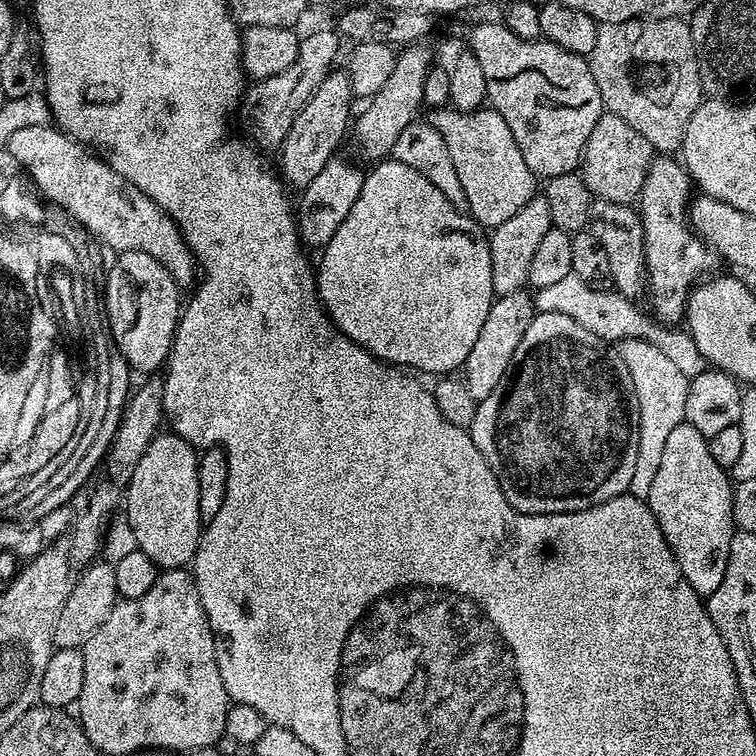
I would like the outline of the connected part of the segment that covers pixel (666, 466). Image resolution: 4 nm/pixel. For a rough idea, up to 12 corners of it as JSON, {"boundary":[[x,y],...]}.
{"boundary":[[687,422],[646,501],[706,598],[730,558],[733,481]]}

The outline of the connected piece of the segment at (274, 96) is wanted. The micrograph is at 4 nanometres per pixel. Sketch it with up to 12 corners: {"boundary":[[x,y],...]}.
{"boundary":[[331,27],[301,39],[294,66],[247,85],[242,112],[261,149],[279,149],[333,71]]}

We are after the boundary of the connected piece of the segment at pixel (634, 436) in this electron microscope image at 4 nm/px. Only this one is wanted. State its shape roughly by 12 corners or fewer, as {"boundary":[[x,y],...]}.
{"boundary":[[537,312],[470,435],[510,506],[625,495],[617,349]]}

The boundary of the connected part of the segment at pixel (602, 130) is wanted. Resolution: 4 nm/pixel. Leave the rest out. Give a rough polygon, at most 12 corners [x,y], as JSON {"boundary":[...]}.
{"boundary":[[604,111],[578,171],[595,199],[639,201],[653,148]]}

